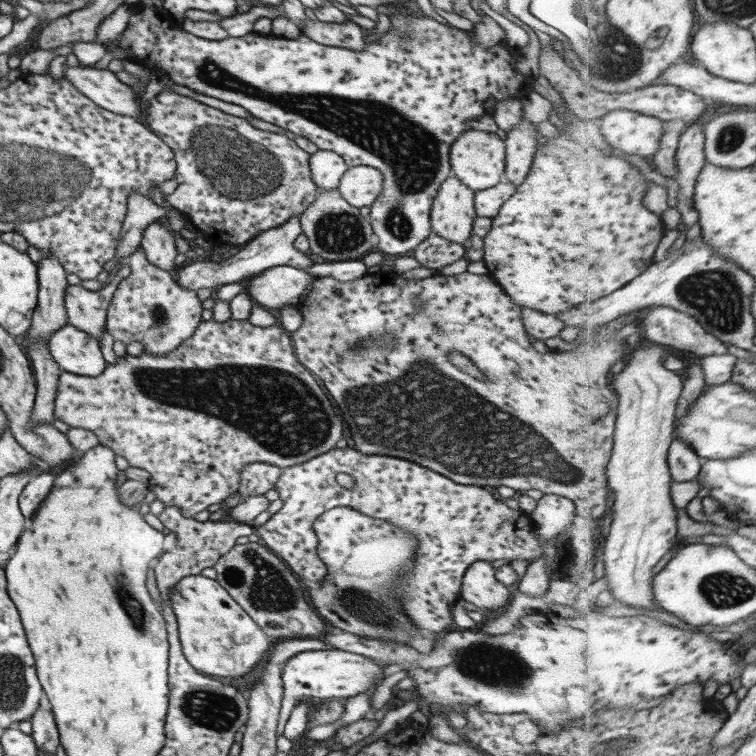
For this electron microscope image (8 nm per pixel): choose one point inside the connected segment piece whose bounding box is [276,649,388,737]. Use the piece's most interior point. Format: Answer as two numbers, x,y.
332,674

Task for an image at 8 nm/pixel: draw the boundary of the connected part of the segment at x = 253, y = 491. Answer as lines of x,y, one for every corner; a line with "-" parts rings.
256,462
244,467
240,473
239,494
241,498
264,495
280,479
283,469
272,464

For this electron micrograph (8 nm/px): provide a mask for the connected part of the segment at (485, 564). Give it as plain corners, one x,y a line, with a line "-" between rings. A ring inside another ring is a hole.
488,561
473,562
462,578
460,598
472,602
480,613
505,613
511,606
513,594
513,588
495,577
495,568

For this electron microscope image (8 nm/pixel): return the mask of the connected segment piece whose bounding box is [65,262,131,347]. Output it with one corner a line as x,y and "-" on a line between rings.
125,262
117,276
105,285
103,289
86,290
80,285
68,285
65,292
65,307
68,324
76,330
96,338
102,346
102,334
105,330
107,308
110,306
114,291
123,278
130,275
131,268

